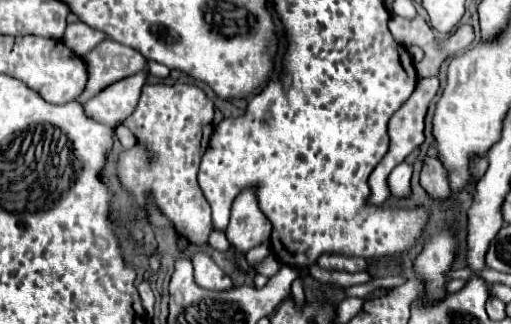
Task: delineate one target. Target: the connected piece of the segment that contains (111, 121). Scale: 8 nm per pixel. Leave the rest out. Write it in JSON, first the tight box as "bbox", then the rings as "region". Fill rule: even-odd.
{"bbox":[84,69,148,127],"region":[[[144,69],[132,77],[112,83],[102,93],[98,93],[88,103],[84,103],[86,115],[90,115],[90,119],[94,119],[102,125],[110,125],[110,127],[122,123],[138,105],[140,91],[146,83],[146,77],[148,77],[148,71]]]}

